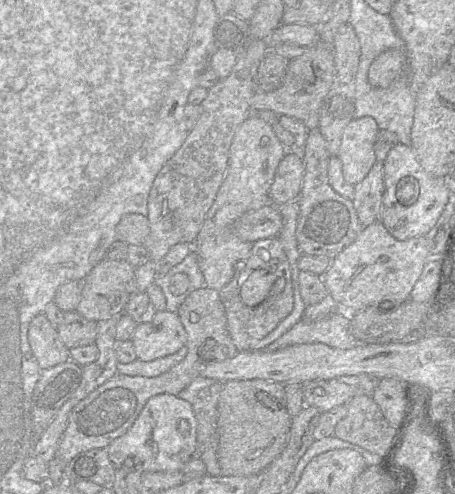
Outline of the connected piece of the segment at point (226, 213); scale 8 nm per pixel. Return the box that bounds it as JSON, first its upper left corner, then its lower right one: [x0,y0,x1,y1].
[192,118,286,291]

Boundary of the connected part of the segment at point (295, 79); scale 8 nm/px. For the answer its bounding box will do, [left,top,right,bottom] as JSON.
[251,39,335,130]

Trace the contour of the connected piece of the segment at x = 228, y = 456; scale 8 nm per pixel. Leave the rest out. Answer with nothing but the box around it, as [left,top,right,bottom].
[217,379,290,476]

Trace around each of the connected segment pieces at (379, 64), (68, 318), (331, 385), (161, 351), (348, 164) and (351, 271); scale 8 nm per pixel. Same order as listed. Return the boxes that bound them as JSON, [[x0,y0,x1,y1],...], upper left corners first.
[[368,48,407,88],[57,311,97,349],[302,379,357,413],[131,310,187,362],[337,116,379,184],[322,221,429,314]]

